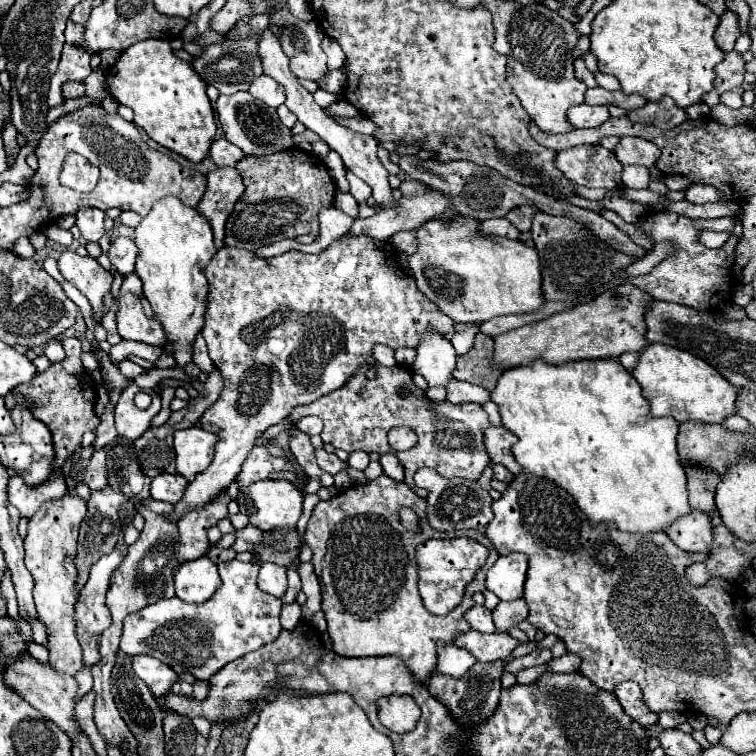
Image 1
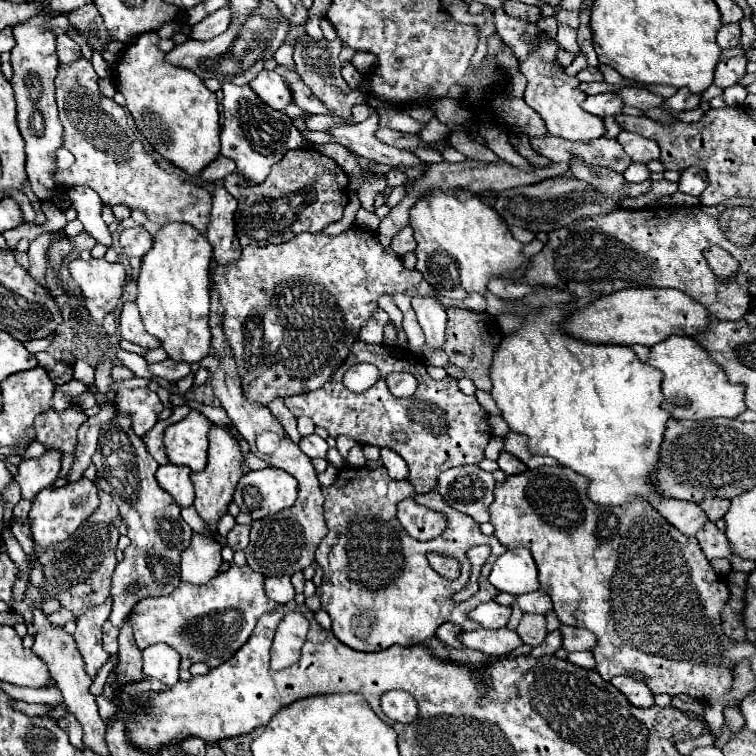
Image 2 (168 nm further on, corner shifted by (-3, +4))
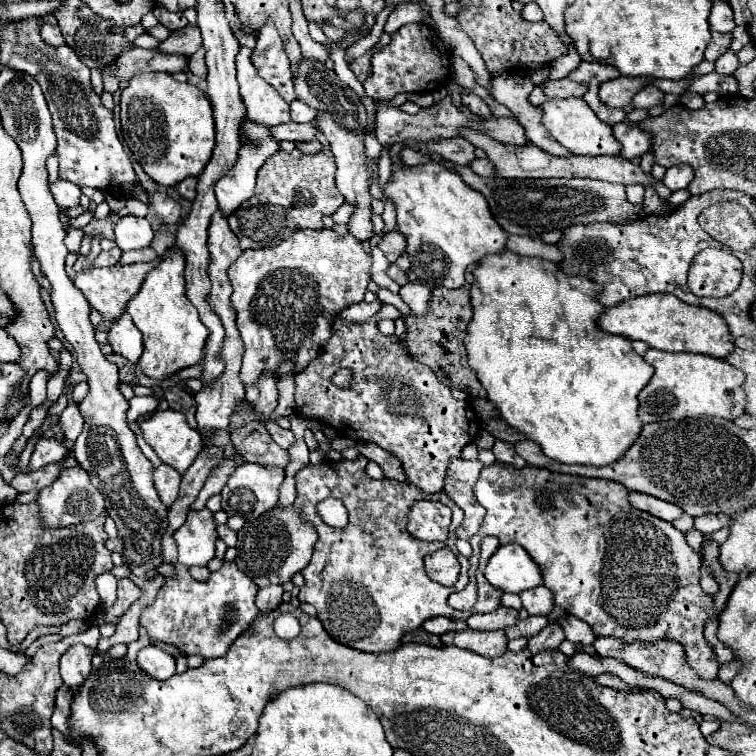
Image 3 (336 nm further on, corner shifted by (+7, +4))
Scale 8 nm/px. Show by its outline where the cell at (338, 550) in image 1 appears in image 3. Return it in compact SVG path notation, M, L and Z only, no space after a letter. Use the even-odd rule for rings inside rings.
M357 456L357 460L339 460L331 464L323 462L317 466L309 464L295 474L297 498L293 506L299 510L301 518L309 522L319 534L311 562L301 572L305 576L305 586L299 592L299 602L309 602L311 606L315 606L317 618L323 622L323 628L339 644L373 654L395 650L399 646L399 640L407 632L419 628L429 618L449 616L457 620L467 620L471 614L497 610L501 606L503 592L499 588L493 588L485 580L483 572L489 558L500 546L499 540L494 536L485 536L481 540L481 556L477 570L477 604L469 612L453 610L447 604L447 596L451 592L463 590L467 584L467 558L461 556L455 548L455 530L463 520L461 508L457 508L457 504L453 504L453 500L445 496L445 492L425 494L407 482L373 480L365 472L367 462L369 460L365 456ZM329 496L343 500L345 508L349 508L349 524L345 528L331 528L327 524L321 524L321 520L317 518L315 504ZM419 498L439 500L453 510L451 530L445 542L425 542L409 534L407 514ZM439 548L449 548L453 554L457 554L457 560L461 564L459 580L451 588L433 582L425 574L423 558Z

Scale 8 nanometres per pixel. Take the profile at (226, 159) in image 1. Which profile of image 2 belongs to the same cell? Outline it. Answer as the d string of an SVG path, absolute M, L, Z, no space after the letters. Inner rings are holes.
M219 154L203 172L201 172L201 178L207 180L207 182L217 182L217 180L223 180L227 174L233 174L235 172L235 160Z

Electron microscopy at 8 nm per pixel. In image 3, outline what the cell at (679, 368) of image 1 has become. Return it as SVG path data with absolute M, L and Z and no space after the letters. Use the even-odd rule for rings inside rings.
M649 348L643 356L645 362L649 362L655 368L653 378L639 394L639 418L643 424L651 422L665 422L665 420L683 420L683 418L697 418L697 416L719 416L725 420L735 420L737 414L743 414L745 410L745 392L741 388L743 384L743 372L733 368L725 360L717 360L705 354L691 354L691 352L661 352L655 348Z

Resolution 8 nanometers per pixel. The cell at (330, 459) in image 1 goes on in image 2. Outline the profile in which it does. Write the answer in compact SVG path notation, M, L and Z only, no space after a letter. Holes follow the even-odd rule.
M317 434L305 436L299 442L299 448L309 456L309 458L325 458L327 456L327 442L323 438L319 438Z

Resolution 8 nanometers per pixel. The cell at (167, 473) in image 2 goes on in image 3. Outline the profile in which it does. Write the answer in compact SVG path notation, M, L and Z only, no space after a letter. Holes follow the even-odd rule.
M161 464L157 470L153 470L153 480L155 480L155 490L159 492L161 502L165 506L171 506L179 494L181 474L177 470L173 470L171 466Z

